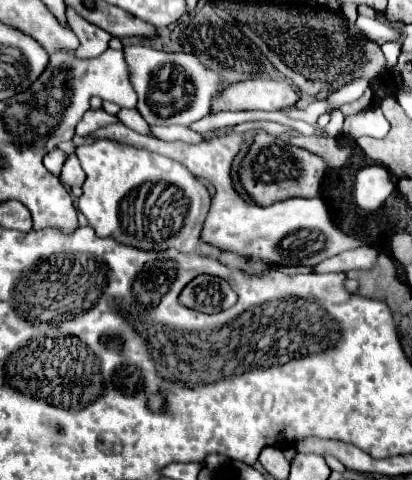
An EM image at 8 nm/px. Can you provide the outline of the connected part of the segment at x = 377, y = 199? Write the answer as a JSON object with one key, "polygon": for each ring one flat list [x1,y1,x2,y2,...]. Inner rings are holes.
{"polygon":[[382,165,364,167,356,175,354,199,356,199,356,205,364,211,380,209,392,191,394,191,392,177,388,169]]}

